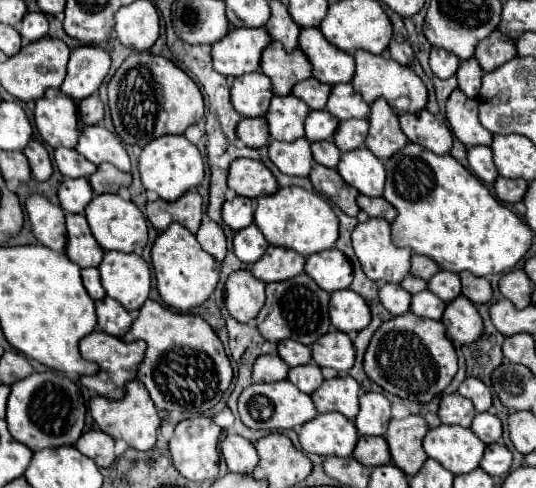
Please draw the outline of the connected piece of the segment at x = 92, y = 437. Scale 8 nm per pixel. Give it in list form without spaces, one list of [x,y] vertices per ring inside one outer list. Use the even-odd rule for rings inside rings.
[[[90,430],[86,434],[80,436],[80,440],[76,442],[76,448],[80,448],[80,452],[88,458],[92,458],[96,462],[98,468],[108,468],[112,466],[116,454],[114,454],[114,440],[100,432],[100,430]]]

